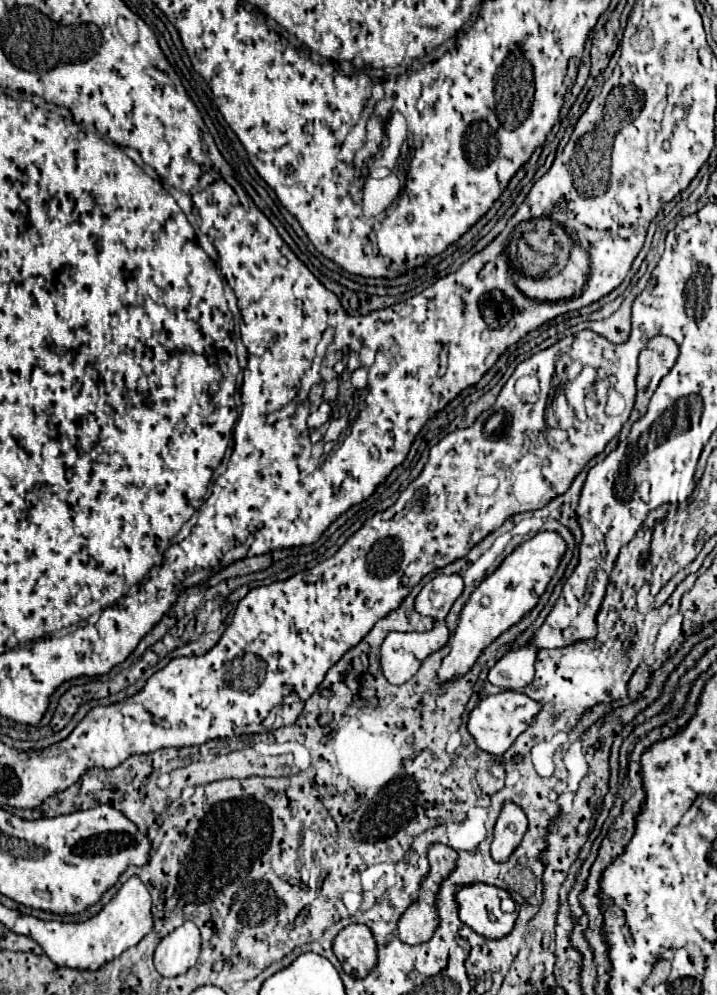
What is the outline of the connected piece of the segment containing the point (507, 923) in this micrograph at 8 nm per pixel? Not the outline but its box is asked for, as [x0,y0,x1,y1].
[455,884,517,938]

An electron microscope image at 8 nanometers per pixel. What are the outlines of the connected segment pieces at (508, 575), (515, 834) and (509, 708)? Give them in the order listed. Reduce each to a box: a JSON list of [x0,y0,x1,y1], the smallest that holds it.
[[439,532,565,680],[491,802,527,862],[467,690,541,756]]

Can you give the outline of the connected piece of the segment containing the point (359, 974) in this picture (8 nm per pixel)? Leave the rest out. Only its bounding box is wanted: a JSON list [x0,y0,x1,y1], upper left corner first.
[333,924,377,978]

